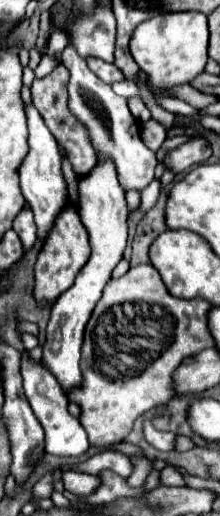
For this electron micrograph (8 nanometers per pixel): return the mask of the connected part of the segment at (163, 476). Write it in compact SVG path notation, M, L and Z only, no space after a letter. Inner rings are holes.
M165 467L165 469L161 469L161 473L159 473L159 481L165 483L165 485L185 485L181 473L177 473L173 467Z

